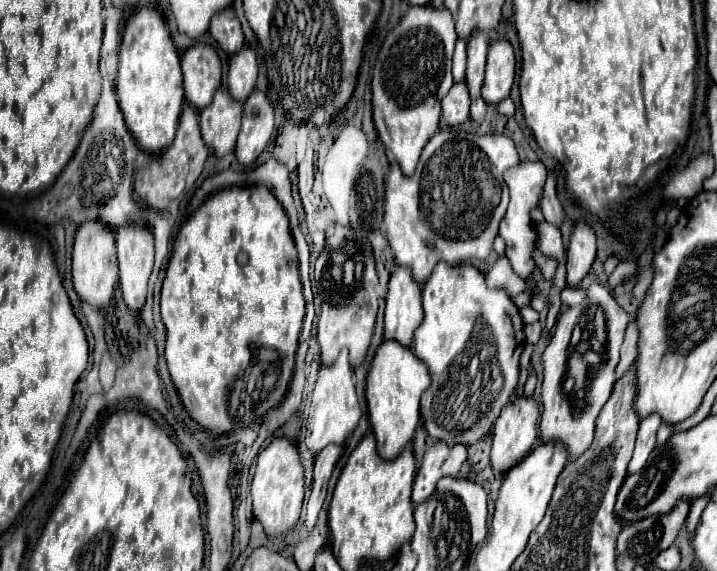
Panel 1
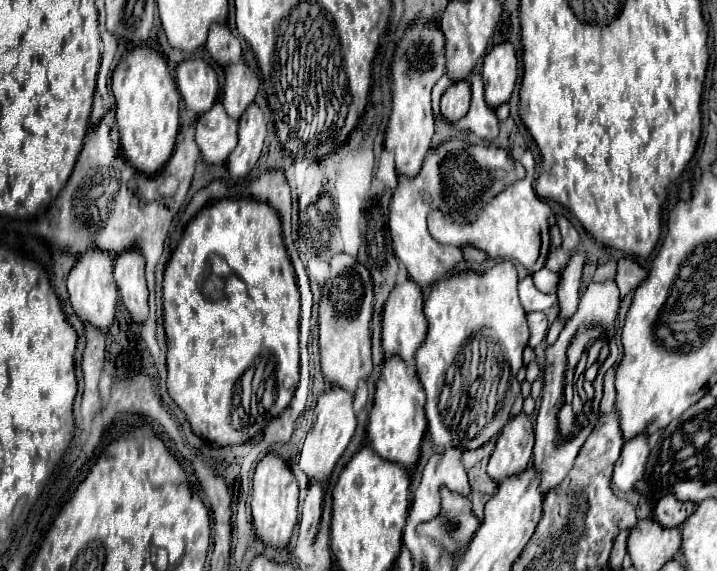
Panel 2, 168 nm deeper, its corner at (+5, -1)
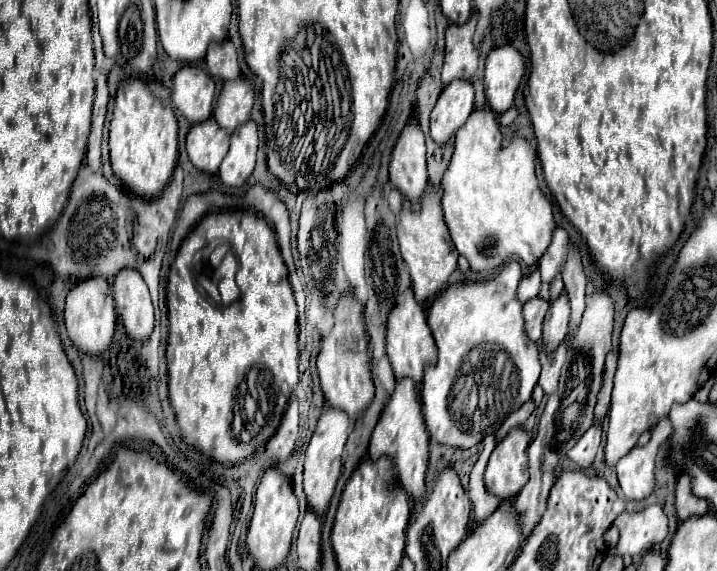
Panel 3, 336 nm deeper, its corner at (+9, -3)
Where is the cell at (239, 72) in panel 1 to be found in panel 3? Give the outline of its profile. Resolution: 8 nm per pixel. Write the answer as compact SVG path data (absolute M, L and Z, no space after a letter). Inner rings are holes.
M246 78L224 82L214 108L214 120L226 132L234 132L244 120L250 120L254 104L254 84Z

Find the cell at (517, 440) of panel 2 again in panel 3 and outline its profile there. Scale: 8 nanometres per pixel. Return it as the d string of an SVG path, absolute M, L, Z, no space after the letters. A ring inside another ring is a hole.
M514 428L496 444L484 474L486 490L500 500L514 500L516 492L528 482L528 450L530 436L522 428Z

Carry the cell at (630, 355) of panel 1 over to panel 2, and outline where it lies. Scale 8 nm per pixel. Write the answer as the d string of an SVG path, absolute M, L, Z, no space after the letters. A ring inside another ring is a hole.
M614 364L608 374L604 376L604 396L602 396L602 406L600 406L600 412L604 410L614 410L614 398L616 398L616 390L614 390L614 378L616 378L616 368L618 364Z

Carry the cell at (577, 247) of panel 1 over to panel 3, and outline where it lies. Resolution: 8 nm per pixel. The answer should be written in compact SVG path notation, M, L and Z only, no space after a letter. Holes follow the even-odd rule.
M566 292L552 302L546 320L544 320L544 336L542 336L542 348L546 352L554 352L568 334L568 316L570 316L570 304Z

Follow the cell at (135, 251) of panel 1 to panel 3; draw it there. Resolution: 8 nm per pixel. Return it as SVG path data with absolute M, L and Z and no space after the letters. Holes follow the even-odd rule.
M122 270L112 284L116 312L132 340L148 340L154 330L154 306L140 272Z

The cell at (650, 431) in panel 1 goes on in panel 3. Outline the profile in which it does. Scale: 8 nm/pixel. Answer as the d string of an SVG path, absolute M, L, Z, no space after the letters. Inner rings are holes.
M667 415L652 430L652 438L646 446L632 448L618 464L618 482L628 500L644 500L654 492L654 460L658 446L672 434L670 416Z

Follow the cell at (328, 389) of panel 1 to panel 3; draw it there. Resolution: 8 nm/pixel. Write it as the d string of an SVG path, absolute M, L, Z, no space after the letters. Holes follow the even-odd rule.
M324 408L322 416L320 416L320 422L316 426L316 432L308 444L308 450L306 450L306 462L304 462L304 492L306 492L306 498L308 498L308 504L310 508L318 514L318 516L324 516L324 512L328 510L330 506L330 500L334 496L334 490L336 490L336 482L342 474L342 450L344 450L344 444L348 440L348 434L350 434L350 420L348 416L344 416L344 412L340 410L334 410L334 408Z

